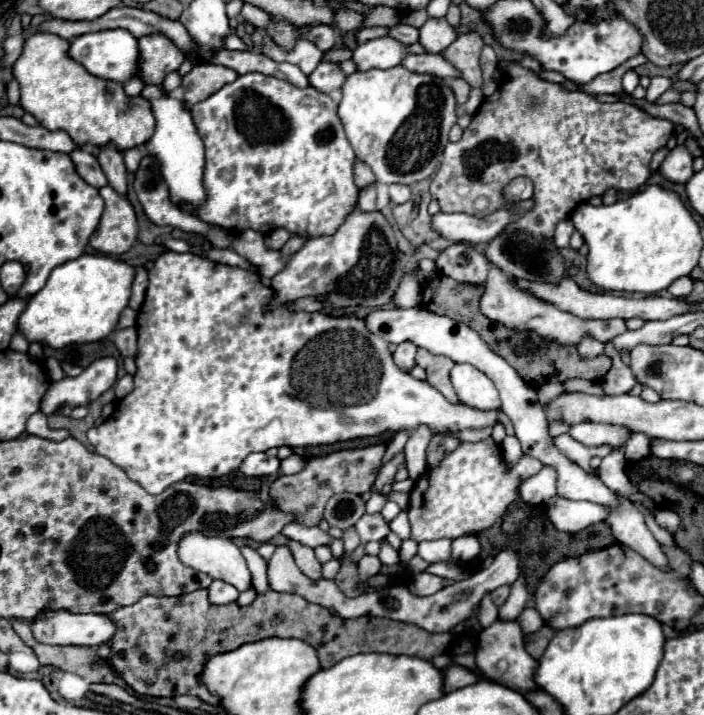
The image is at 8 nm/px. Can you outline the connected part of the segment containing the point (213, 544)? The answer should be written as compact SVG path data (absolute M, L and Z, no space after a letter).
M186 532L178 542L178 558L182 564L186 564L198 572L206 572L212 578L220 578L220 580L236 586L240 592L244 592L252 586L250 584L250 570L246 566L244 556L240 554L238 546L228 538L206 536L202 532Z

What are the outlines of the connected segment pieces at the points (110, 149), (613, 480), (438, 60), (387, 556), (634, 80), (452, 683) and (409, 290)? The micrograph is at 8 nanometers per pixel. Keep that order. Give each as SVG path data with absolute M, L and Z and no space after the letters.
M106 144L100 148L98 162L108 178L108 184L118 192L126 194L126 166L124 166L124 154L114 146Z
M614 450L614 452L610 452L608 456L602 458L602 464L598 468L598 476L608 488L612 488L612 490L616 490L616 492L620 492L624 496L630 496L634 492L634 486L626 478L624 464L626 464L624 452Z
M428 52L412 54L402 62L402 66L420 74L436 74L444 80L454 80L462 76L462 72L452 62L448 62L442 54L428 54Z
M380 540L380 562L382 564L396 564L398 562L398 552L386 542L386 540Z
M628 70L628 72L624 74L624 78L622 78L622 88L624 88L624 92L630 94L638 84L640 84L640 76L638 76L634 70Z
M450 666L450 668L444 668L444 676L446 676L444 692L452 692L452 690L464 688L464 686L474 684L474 682L480 680L478 674L474 674L474 672L468 670L468 668L462 668L462 666Z
M416 270L410 274L404 274L400 288L394 296L394 306L400 308L412 308L421 304L422 287L416 282Z

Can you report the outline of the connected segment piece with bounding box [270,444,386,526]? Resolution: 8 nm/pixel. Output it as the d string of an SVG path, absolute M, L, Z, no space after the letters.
M374 444L374 446L366 446L366 448L338 450L338 452L326 454L326 456L312 456L312 458L308 458L304 470L300 470L298 474L278 476L270 486L270 496L276 500L280 510L296 514L298 516L296 522L314 526L322 520L324 506L326 506L328 498L332 498L334 494L342 494L342 492L364 494L366 490L370 490L370 486L374 484L374 480L380 472L384 452L386 452L386 444Z

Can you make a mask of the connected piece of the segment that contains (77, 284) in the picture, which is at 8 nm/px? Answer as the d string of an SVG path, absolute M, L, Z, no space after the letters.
M82 254L72 262L64 262L52 270L46 286L32 296L28 308L20 316L20 330L26 334L28 340L44 342L52 348L64 348L68 344L84 344L84 342L98 342L110 336L116 330L118 318L122 310L128 306L132 294L136 268L126 264L124 260L114 260L104 254Z

